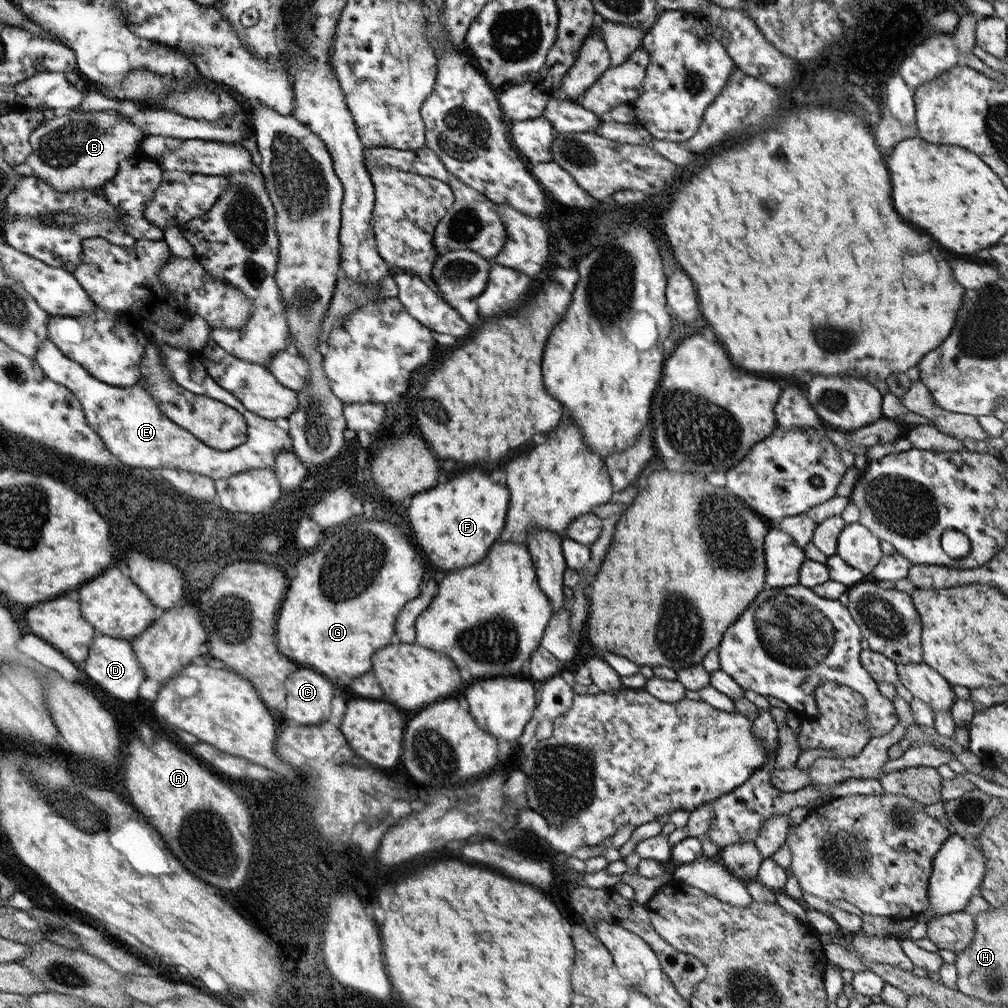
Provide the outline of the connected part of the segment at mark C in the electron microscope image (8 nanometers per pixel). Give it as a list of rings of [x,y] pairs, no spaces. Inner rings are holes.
[[[297,666],[285,677],[285,700],[279,710],[291,724],[316,725],[329,718],[334,682],[313,669]]]

